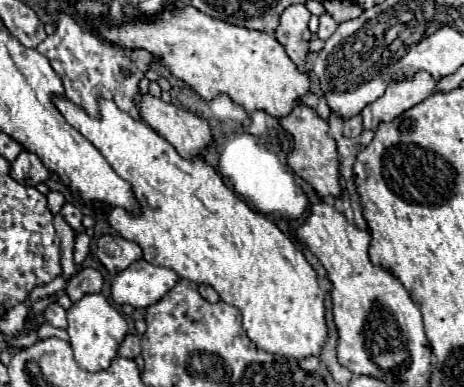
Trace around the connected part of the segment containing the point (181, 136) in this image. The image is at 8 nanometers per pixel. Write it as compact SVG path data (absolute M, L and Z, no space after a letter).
M138 94L134 102L142 120L160 132L180 156L198 156L200 150L212 142L210 126L200 116L162 102L152 94Z

